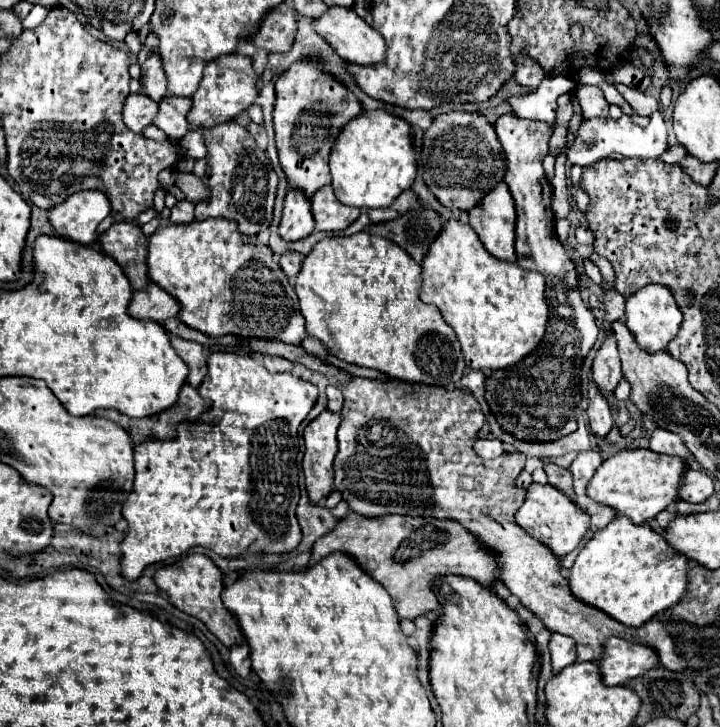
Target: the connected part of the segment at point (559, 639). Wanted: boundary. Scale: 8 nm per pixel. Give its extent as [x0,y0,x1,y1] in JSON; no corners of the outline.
[549,633,577,673]

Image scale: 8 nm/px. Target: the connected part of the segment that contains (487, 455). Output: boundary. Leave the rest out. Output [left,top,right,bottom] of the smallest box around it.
[475,439,505,459]

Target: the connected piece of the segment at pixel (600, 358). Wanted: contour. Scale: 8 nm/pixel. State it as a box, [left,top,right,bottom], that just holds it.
[593,331,621,397]

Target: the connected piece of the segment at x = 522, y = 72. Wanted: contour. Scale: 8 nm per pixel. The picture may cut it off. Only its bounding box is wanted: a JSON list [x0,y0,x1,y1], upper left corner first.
[515,49,545,89]

